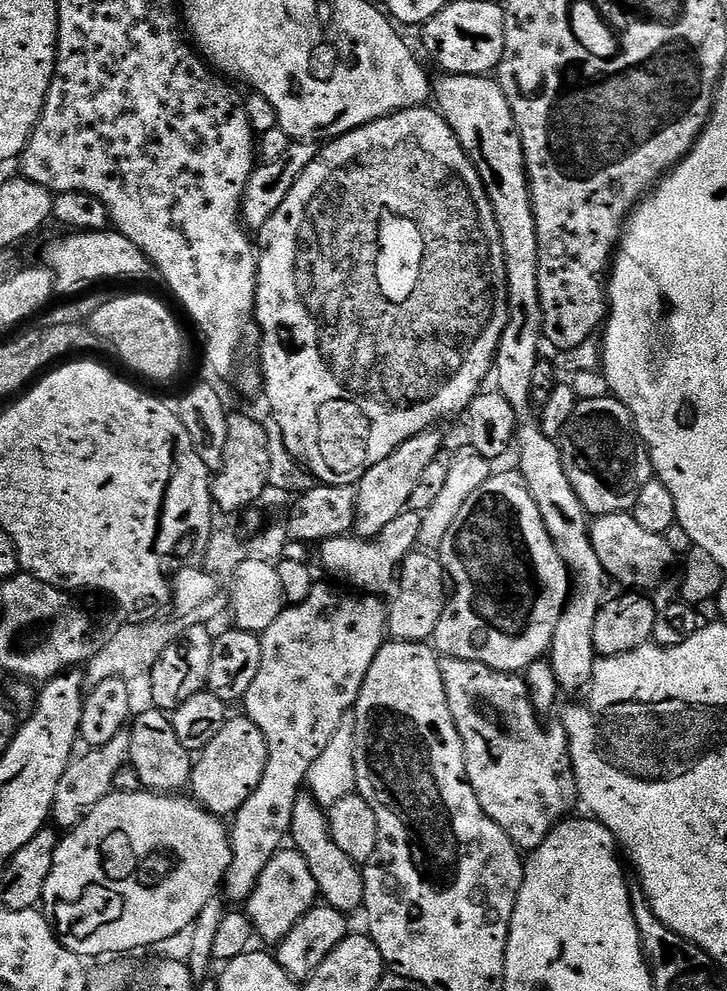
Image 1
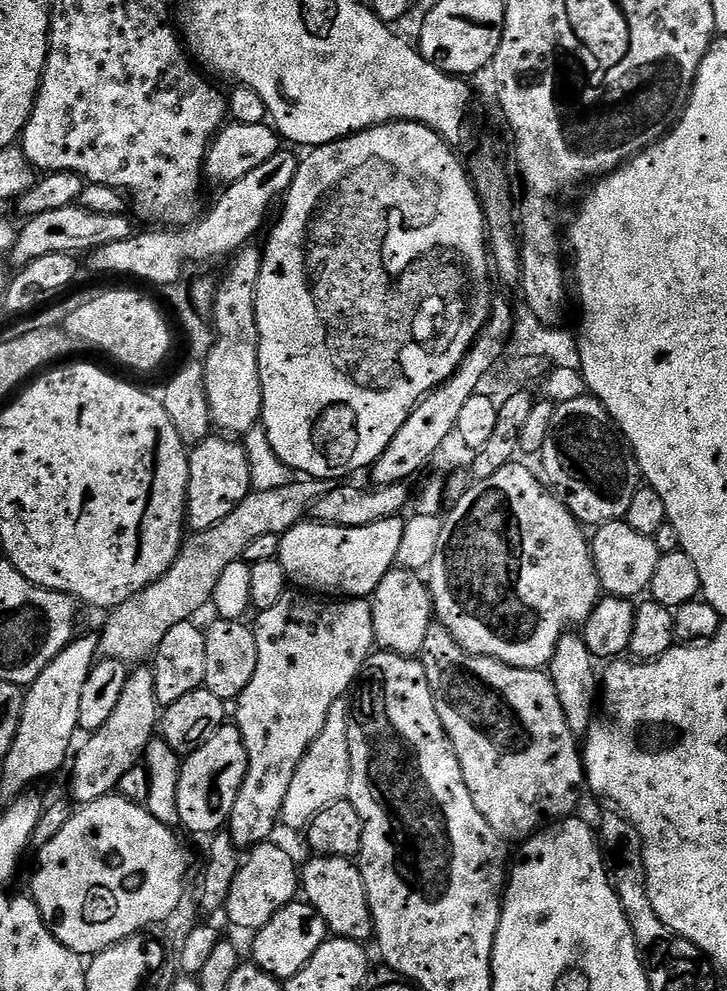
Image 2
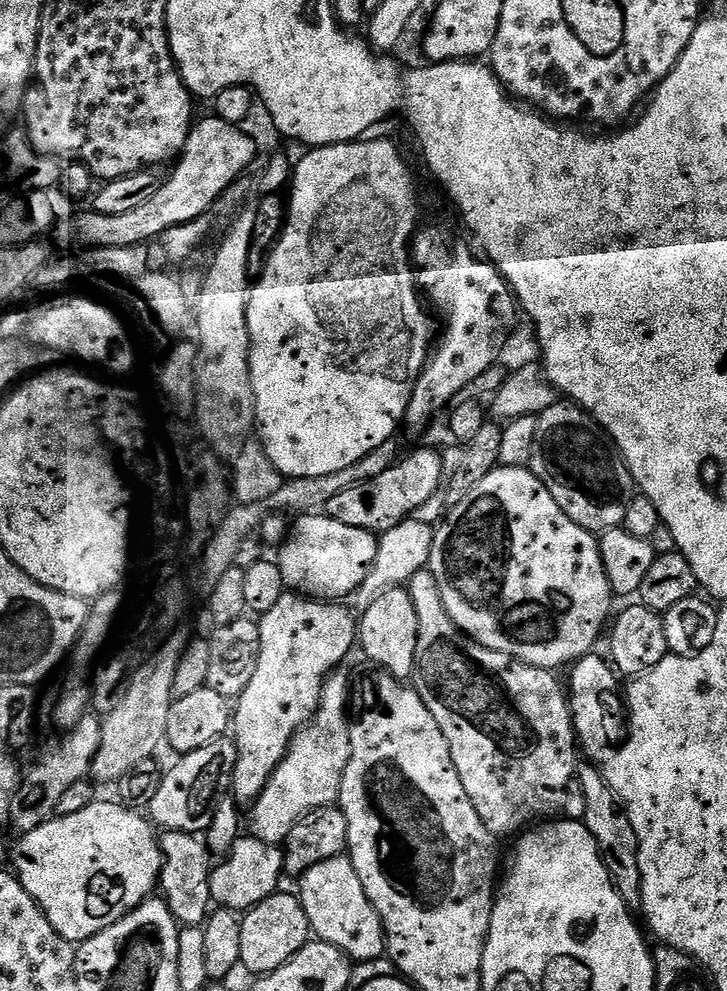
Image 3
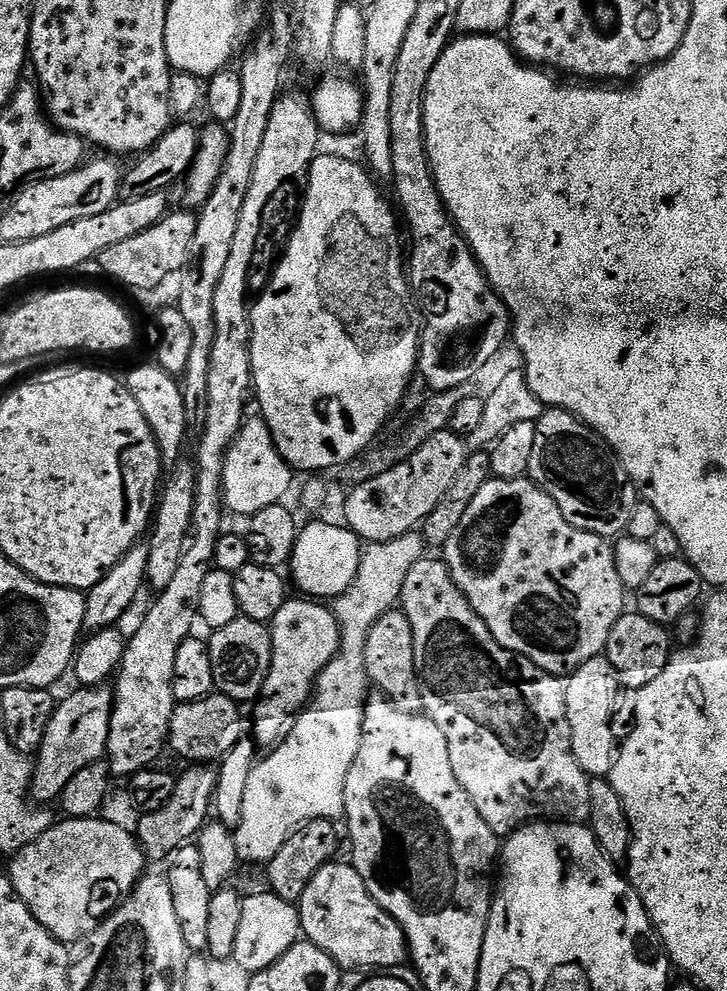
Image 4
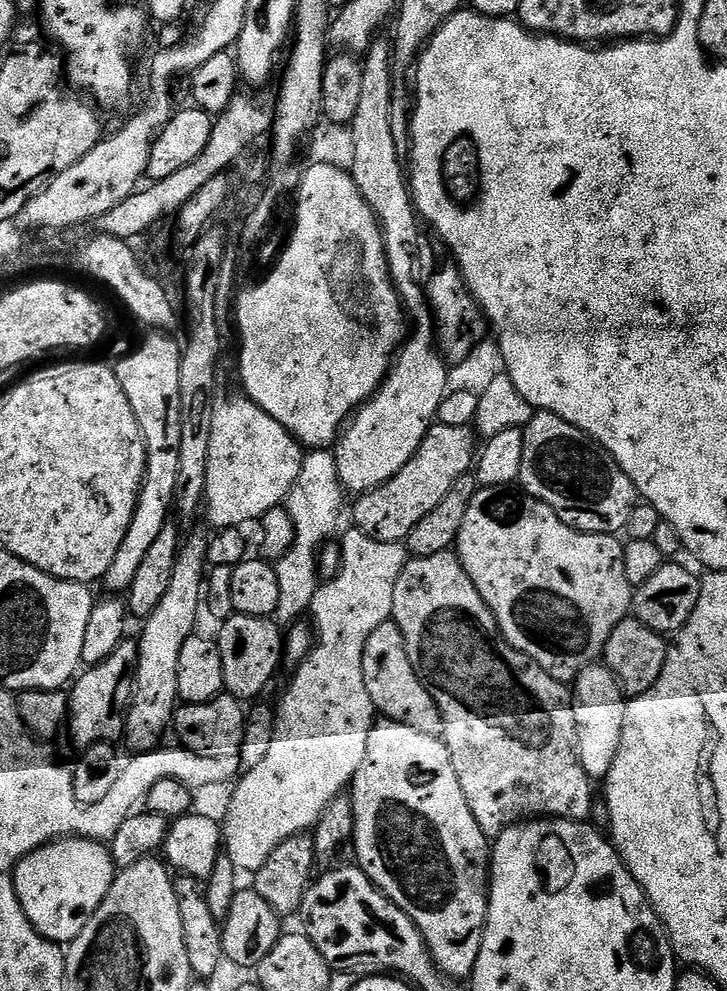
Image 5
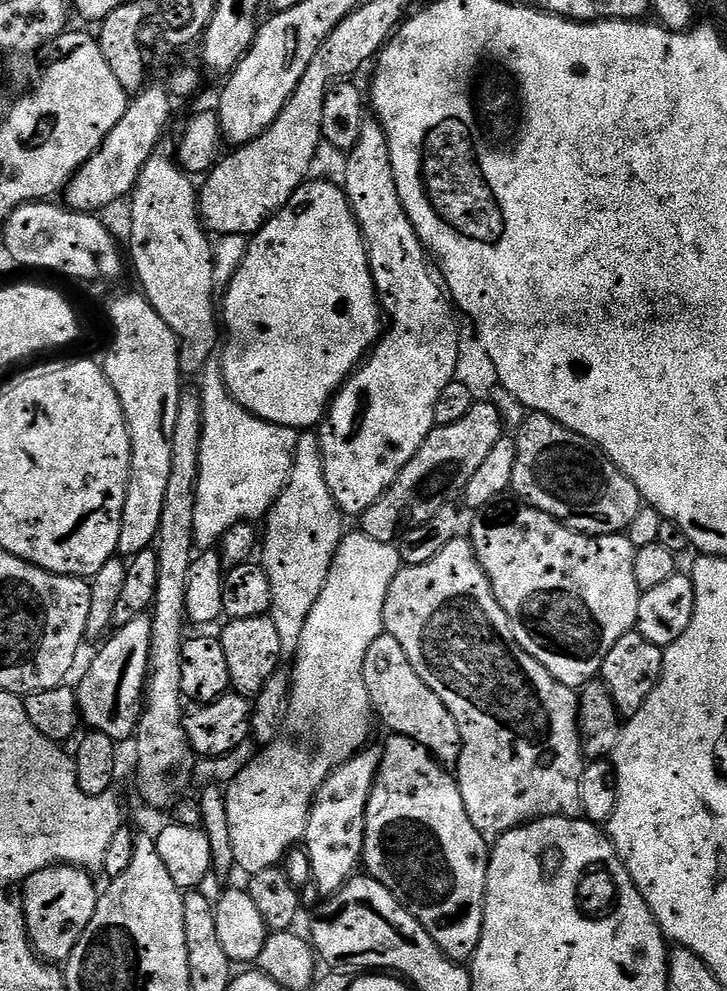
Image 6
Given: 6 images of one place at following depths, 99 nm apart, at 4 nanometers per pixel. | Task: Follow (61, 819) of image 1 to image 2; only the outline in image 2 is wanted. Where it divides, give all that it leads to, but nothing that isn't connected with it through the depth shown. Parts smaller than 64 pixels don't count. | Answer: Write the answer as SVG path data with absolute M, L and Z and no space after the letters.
M148 666L137 667L129 675L126 690L122 690L122 698L118 698L118 706L114 714L110 714L106 726L102 726L102 730L91 733L85 739L88 741L81 746L80 753L78 753L79 748L75 753L70 764L73 796L71 799L77 805L83 806L103 796L113 795L119 789L116 787L123 782L124 775L135 764L141 763L149 742L157 735L161 716L162 709L154 694L152 669Z

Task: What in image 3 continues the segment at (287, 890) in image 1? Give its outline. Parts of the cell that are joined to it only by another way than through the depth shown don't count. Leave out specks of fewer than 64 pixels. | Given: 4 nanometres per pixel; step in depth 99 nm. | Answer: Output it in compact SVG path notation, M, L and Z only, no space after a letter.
M251 834L241 835L232 851L213 867L210 882L213 901L237 914L243 914L266 898L276 895L281 887L280 876L284 875L284 853L277 845L262 842Z

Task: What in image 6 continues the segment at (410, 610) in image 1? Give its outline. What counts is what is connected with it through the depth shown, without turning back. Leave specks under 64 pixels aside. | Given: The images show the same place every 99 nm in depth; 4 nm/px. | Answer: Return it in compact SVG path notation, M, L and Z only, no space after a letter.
M383 632L366 650L366 658L362 666L362 678L366 678L366 690L370 694L372 711L389 729L389 733L405 736L418 742L429 754L445 766L455 766L460 760L460 731L458 722L454 722L454 714L446 710L442 698L418 678L414 666L410 666L410 658L406 658L406 650L402 650L402 642L388 632Z

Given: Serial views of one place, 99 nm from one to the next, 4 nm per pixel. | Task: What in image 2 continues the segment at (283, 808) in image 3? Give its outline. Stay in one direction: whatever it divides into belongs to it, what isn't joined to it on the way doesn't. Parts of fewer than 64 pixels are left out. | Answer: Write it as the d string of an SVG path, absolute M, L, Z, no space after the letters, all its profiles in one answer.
M337 706L330 710L322 734L318 734L318 738L308 747L308 753L302 758L294 774L294 782L290 784L290 794L286 794L282 813L283 827L307 829L308 823L319 812L326 810L326 806L347 797L348 783L352 777L350 742L348 741L350 712L343 707Z

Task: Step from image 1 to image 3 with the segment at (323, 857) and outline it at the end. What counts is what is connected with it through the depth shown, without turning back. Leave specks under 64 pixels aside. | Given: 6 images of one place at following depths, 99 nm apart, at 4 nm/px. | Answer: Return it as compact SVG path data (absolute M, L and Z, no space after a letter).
M341 854L314 866L305 876L299 877L298 884L298 895L315 939L332 944L353 961L376 960L385 955L384 924L370 898L366 898L362 878L358 878L358 870L354 870L347 855Z

